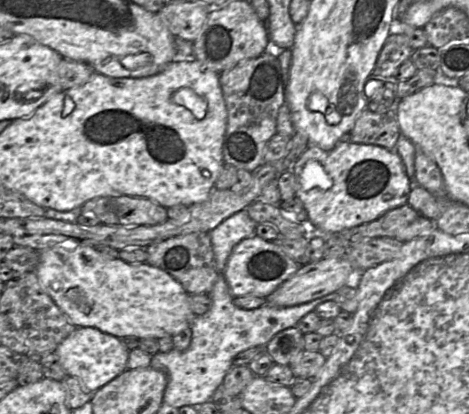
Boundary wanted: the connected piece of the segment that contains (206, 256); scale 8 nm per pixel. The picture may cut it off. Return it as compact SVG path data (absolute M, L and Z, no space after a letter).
M193 232L154 243L146 248L147 260L178 281L189 295L209 294L217 280L215 257L208 233Z

